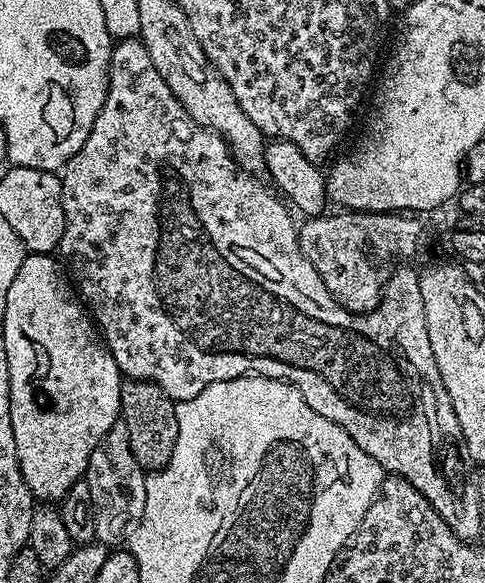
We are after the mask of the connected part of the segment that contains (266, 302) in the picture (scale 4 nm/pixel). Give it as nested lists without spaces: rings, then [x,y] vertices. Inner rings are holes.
[[[138,37],[125,38],[112,45],[105,104],[101,104],[101,112],[93,124],[93,132],[89,132],[89,140],[85,140],[79,151],[64,164],[61,181],[65,232],[59,241],[58,253],[63,254],[64,263],[67,261],[71,265],[70,277],[101,331],[102,341],[110,350],[120,375],[136,382],[155,382],[176,403],[197,396],[197,392],[214,382],[248,376],[280,378],[297,387],[313,412],[321,412],[325,420],[341,424],[341,428],[353,436],[353,444],[357,444],[361,452],[373,456],[373,460],[377,460],[388,475],[404,478],[413,488],[417,488],[417,492],[429,499],[446,522],[458,524],[462,520],[463,506],[458,498],[463,494],[463,473],[469,467],[469,459],[467,448],[463,445],[461,424],[457,424],[453,404],[447,401],[447,393],[441,384],[441,372],[437,372],[437,360],[433,360],[429,324],[425,324],[425,304],[421,300],[420,271],[396,265],[383,288],[383,299],[367,314],[355,314],[339,305],[329,288],[325,288],[321,276],[317,276],[317,268],[313,268],[313,264],[309,264],[306,256],[299,251],[299,236],[296,227],[291,227],[292,211],[285,205],[284,199],[273,192],[270,185],[262,186],[256,175],[242,170],[235,163],[223,137],[192,120],[189,112],[169,92],[169,84],[161,80],[161,72],[153,68],[153,60],[149,60],[149,52]]]

